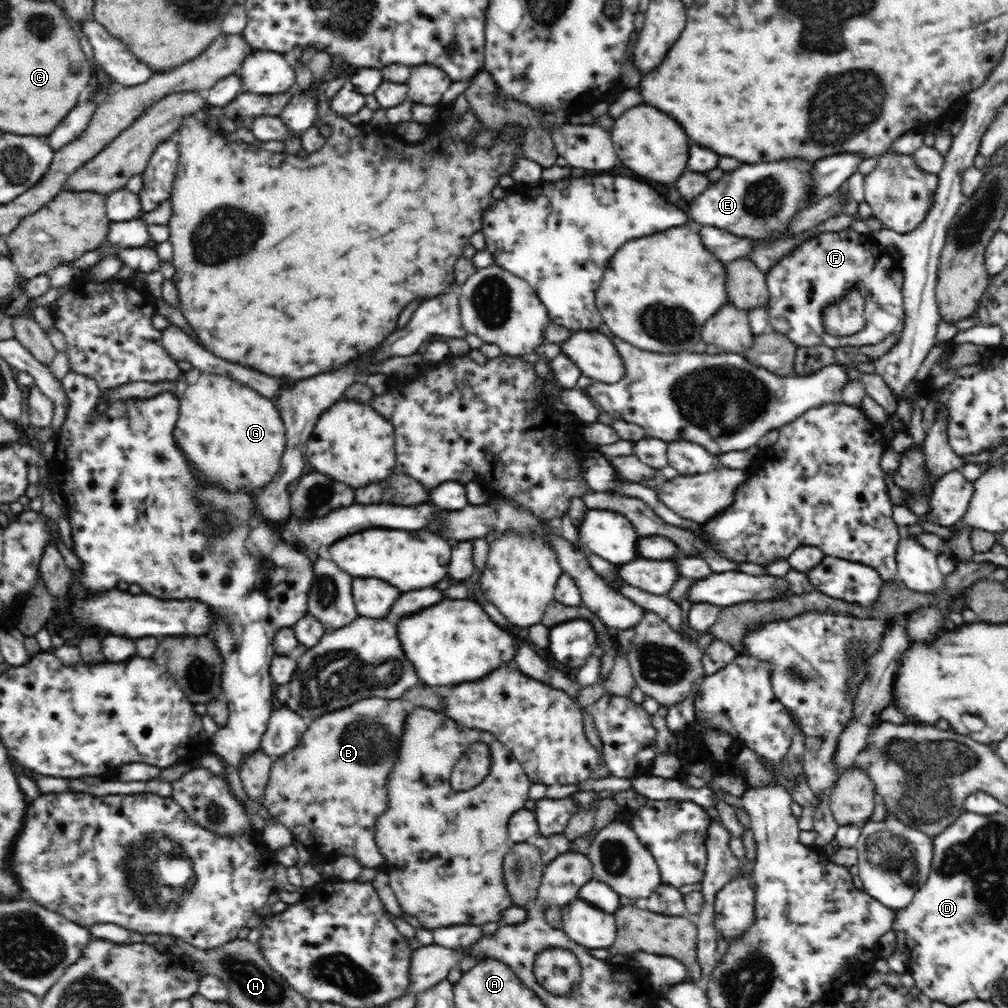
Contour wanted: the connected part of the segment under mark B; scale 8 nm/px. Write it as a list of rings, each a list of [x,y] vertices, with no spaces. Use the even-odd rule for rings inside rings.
[[[365,697],[346,708],[336,709],[324,716],[317,717],[308,726],[296,748],[292,748],[289,753],[273,758],[266,790],[262,798],[263,807],[268,810],[271,816],[292,831],[293,836],[305,845],[305,848],[311,853],[312,857],[323,861],[333,861],[340,856],[352,856],[362,866],[368,868],[378,868],[384,861],[384,857],[379,851],[379,845],[375,841],[374,826],[378,822],[378,816],[383,815],[388,810],[387,782],[391,772],[394,770],[395,764],[398,762],[400,736],[403,735],[403,726],[407,720],[408,708],[408,702],[402,698],[388,700],[383,697]]]

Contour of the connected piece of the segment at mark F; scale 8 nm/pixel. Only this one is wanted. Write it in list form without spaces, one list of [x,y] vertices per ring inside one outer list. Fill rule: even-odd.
[[[851,227],[821,233],[803,242],[795,253],[783,257],[766,275],[769,290],[766,309],[772,330],[786,335],[797,347],[862,347],[878,344],[904,328],[901,261],[894,259],[886,248],[881,249],[870,234],[858,233]],[[854,284],[865,296],[865,327],[852,336],[828,335],[822,325],[822,310],[828,302],[842,300]]]

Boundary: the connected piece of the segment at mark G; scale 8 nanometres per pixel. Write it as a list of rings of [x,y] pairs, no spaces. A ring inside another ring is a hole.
[[[200,371],[198,380],[189,384],[179,397],[180,416],[173,429],[174,440],[184,457],[196,468],[198,478],[206,484],[218,484],[226,490],[258,490],[266,486],[279,472],[280,456],[286,448],[286,428],[278,408],[268,397],[234,380],[229,374],[210,374]]]

